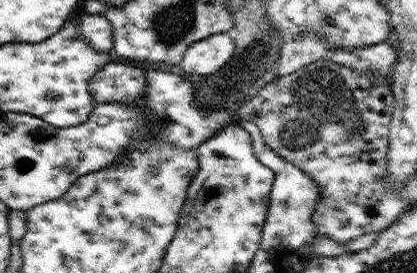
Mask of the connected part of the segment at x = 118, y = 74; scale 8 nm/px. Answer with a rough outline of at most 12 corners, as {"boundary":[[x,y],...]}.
{"boundary":[[113,57],[89,80],[95,103],[140,101],[144,68]]}

